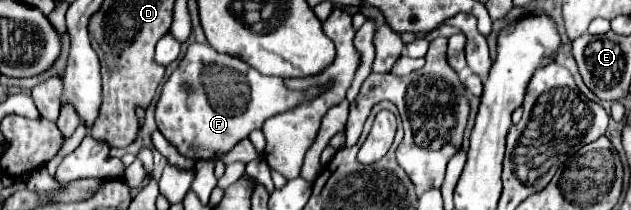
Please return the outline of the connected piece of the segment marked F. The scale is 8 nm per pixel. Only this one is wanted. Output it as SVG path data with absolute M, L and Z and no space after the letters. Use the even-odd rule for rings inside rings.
M193 42L177 70L163 84L155 106L155 122L165 140L173 144L185 158L219 160L237 142L247 138L253 130L261 128L265 118L283 110L293 110L299 104L321 96L329 88L331 84L311 86L309 90L289 90L285 88L283 78L263 76L239 58L219 54L209 44ZM183 84L189 84L193 90L187 94ZM213 96L219 96L221 102L213 104Z

